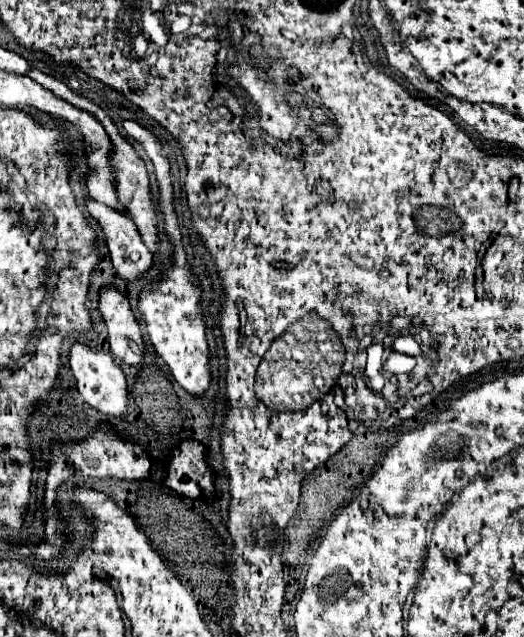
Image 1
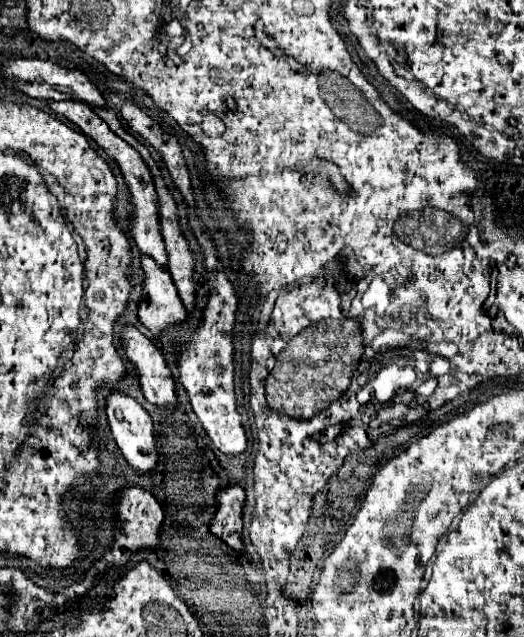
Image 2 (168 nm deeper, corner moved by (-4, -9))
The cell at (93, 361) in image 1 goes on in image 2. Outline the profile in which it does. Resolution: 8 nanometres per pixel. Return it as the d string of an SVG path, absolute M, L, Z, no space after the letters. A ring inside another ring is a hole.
M112 392L108 396L108 422L112 428L112 436L122 452L122 456L126 458L126 462L134 470L138 470L138 474L154 472L158 466L158 450L156 450L156 442L154 442L154 426L152 426L150 414L130 396Z

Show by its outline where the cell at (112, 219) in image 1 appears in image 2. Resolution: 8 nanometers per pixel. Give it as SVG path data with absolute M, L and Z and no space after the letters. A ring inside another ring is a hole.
M142 256L142 270L146 274L146 280L144 296L138 304L138 318L158 340L162 330L184 324L188 312L176 292L172 276L164 268L158 270L150 256Z

